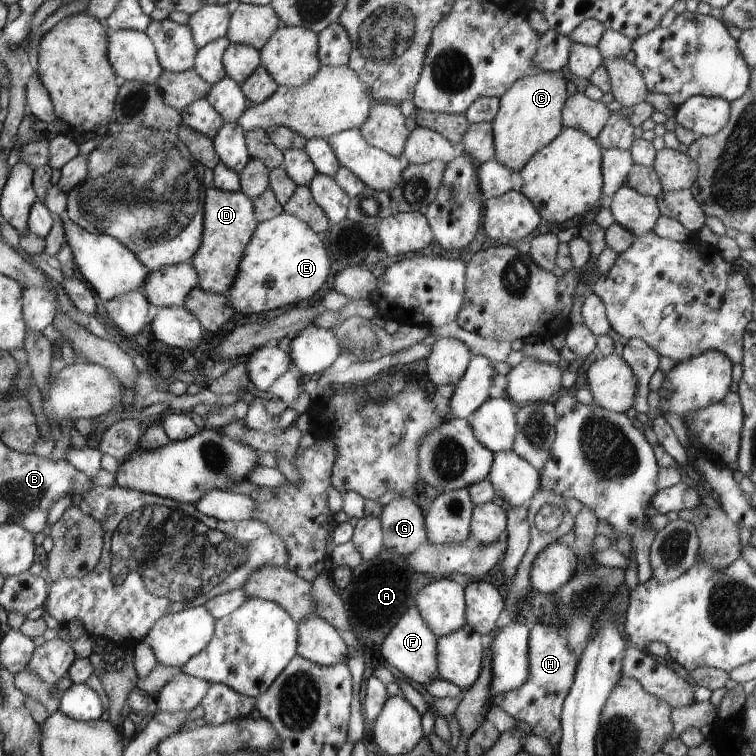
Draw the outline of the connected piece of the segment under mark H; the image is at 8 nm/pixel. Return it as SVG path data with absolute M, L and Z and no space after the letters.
M541 622L529 627L530 674L527 681L519 689L494 695L491 704L502 708L514 720L529 724L532 734L543 739L556 738L563 726L563 705L570 696L571 686L578 672L579 658L567 645L567 638L562 630L550 628Z

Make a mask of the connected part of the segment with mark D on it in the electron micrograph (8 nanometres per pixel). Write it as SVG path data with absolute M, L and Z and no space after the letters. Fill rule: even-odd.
M216 187L206 190L203 242L195 256L187 261L190 266L195 267L201 289L226 295L235 281L244 251L259 223L255 215L254 200L248 198L243 191L223 191Z

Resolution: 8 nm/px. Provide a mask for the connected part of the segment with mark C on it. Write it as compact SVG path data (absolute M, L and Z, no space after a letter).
M544 71L521 78L499 98L499 109L491 120L498 162L513 172L520 172L531 158L554 141L562 132L563 106L569 95L566 78L560 72Z

